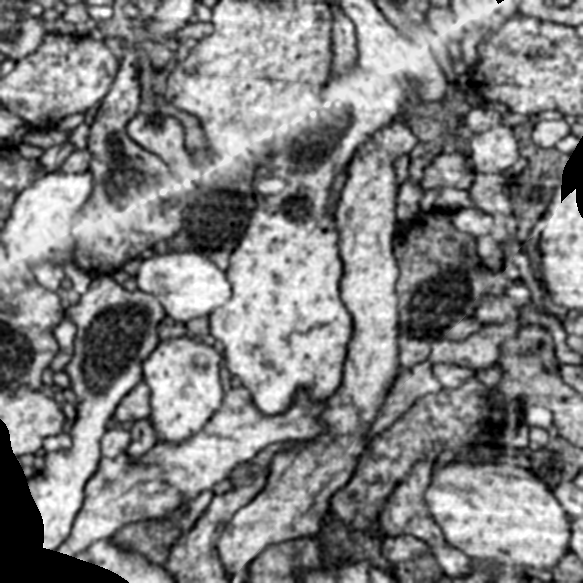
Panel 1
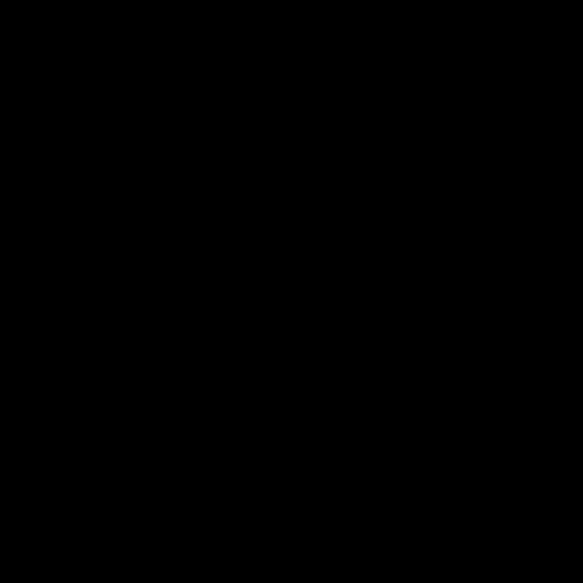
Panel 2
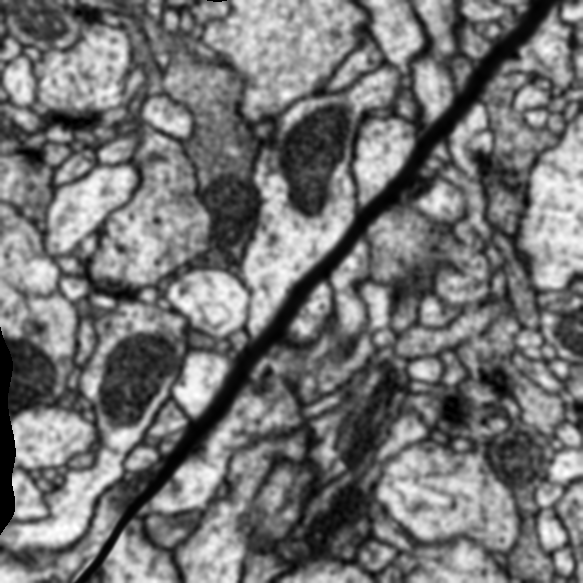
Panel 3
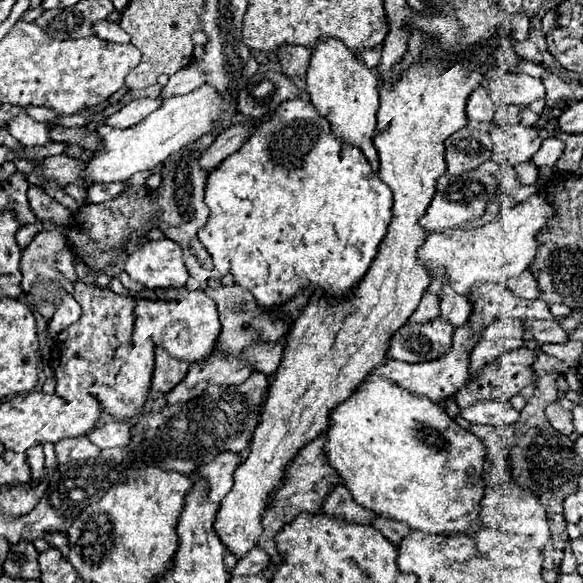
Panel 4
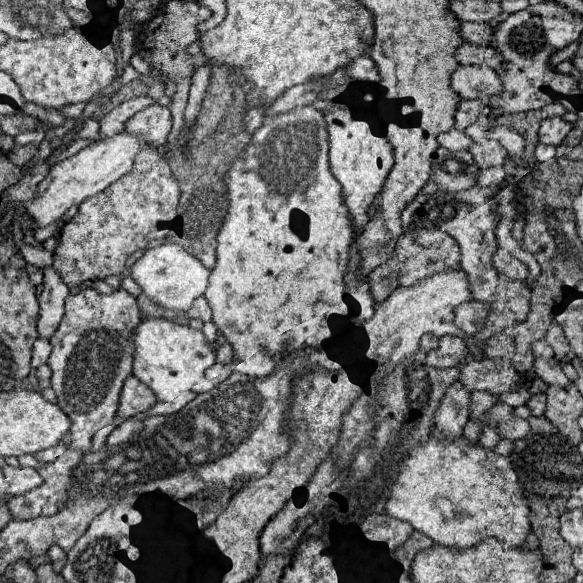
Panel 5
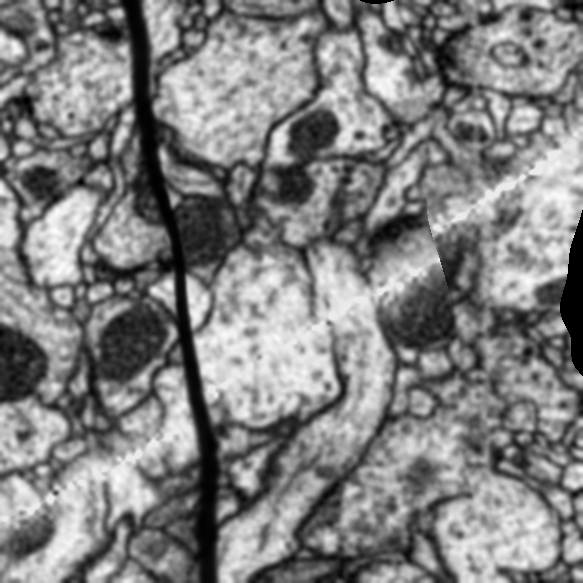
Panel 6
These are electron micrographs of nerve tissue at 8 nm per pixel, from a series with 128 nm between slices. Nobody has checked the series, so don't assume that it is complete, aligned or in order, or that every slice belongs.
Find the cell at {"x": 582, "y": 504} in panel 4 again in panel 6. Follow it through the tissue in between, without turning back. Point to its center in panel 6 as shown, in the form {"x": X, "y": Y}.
{"x": 574, "y": 551}

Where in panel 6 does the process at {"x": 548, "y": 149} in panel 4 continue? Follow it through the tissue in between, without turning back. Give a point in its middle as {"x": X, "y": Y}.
{"x": 552, "y": 129}

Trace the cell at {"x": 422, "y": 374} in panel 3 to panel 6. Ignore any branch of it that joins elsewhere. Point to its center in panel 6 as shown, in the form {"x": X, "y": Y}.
{"x": 423, "y": 404}

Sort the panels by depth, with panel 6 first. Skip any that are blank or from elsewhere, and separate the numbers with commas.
6, 1, 3, 5, 4

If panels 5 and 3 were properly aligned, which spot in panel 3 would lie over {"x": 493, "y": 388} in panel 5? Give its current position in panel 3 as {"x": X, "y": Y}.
{"x": 463, "y": 377}

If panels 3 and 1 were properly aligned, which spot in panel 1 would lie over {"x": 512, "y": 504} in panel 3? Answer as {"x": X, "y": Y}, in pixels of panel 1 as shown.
{"x": 543, "y": 505}

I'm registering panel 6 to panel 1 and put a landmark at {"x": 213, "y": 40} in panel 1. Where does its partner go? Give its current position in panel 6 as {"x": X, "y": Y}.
{"x": 205, "y": 47}

